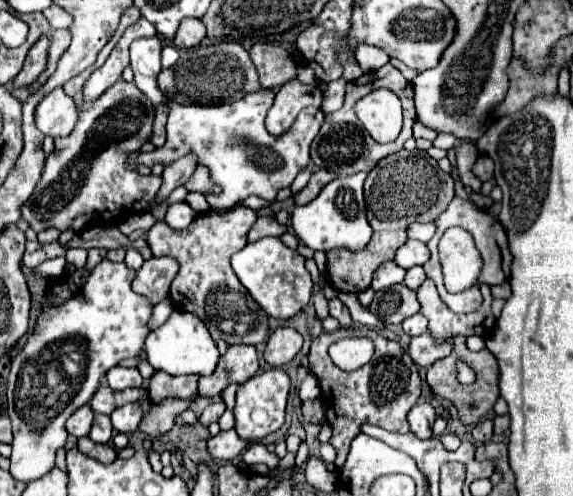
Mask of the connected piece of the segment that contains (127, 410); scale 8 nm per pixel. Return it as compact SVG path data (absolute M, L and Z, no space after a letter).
M124 404L124 406L116 408L110 414L110 418L112 418L112 426L116 432L132 434L138 430L138 424L142 420L142 412L140 412L138 404Z

